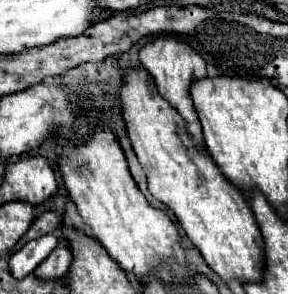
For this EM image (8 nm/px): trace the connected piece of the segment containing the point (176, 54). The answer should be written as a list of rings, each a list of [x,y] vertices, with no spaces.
[[[159,37],[159,39],[153,39],[151,43],[147,43],[141,51],[139,51],[139,59],[141,59],[141,65],[149,71],[149,75],[153,77],[155,85],[157,85],[157,91],[163,99],[167,99],[171,103],[171,107],[175,107],[175,111],[185,119],[187,123],[187,133],[189,137],[193,139],[193,143],[203,149],[205,143],[203,143],[203,133],[201,133],[201,123],[199,123],[199,117],[197,117],[197,111],[193,107],[193,101],[191,101],[191,95],[189,95],[189,87],[207,77],[205,73],[205,61],[199,53],[195,53],[185,41],[181,39],[175,39],[175,37]]]

